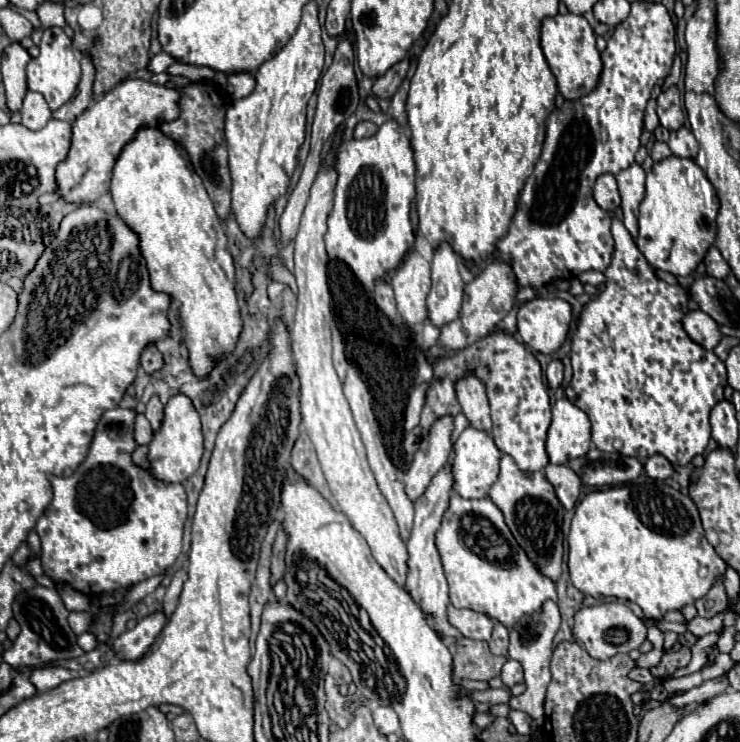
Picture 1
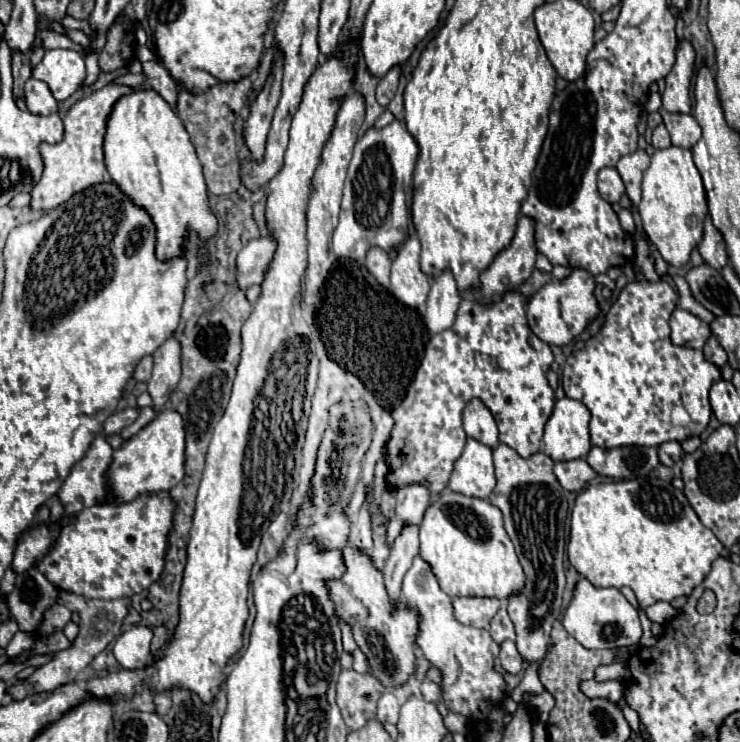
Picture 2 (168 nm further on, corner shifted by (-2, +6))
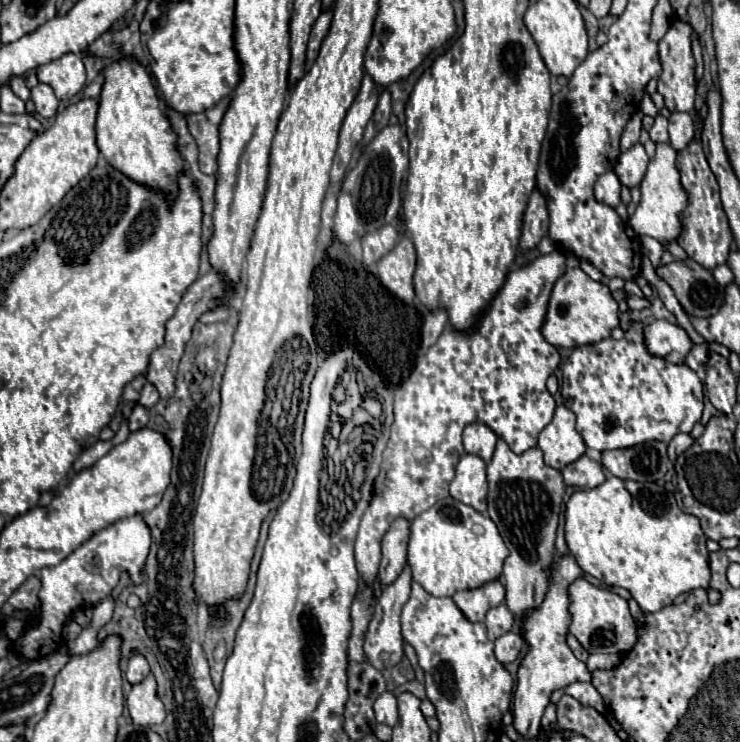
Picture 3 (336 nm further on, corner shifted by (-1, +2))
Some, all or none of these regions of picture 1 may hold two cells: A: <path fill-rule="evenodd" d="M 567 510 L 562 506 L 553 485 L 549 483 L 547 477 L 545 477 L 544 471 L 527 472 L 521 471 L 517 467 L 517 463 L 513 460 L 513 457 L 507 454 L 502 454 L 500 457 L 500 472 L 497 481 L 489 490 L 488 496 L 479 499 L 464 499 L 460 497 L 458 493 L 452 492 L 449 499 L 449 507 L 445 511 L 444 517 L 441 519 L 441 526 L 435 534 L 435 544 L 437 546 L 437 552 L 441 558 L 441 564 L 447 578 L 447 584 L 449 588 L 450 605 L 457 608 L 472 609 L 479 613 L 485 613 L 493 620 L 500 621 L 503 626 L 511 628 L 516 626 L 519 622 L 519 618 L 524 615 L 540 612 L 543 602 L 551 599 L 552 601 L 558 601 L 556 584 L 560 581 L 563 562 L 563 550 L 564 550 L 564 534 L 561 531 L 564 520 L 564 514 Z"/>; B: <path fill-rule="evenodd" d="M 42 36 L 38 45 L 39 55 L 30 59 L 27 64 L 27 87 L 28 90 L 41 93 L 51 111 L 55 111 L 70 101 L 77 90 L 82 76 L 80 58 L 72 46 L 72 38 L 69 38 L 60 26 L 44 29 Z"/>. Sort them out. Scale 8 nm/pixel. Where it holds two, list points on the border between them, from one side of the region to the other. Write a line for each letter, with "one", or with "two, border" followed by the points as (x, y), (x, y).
A: two, border (488, 495), (500, 511), (512, 537), (532, 564), (541, 575), (546, 576), (555, 584)
B: one

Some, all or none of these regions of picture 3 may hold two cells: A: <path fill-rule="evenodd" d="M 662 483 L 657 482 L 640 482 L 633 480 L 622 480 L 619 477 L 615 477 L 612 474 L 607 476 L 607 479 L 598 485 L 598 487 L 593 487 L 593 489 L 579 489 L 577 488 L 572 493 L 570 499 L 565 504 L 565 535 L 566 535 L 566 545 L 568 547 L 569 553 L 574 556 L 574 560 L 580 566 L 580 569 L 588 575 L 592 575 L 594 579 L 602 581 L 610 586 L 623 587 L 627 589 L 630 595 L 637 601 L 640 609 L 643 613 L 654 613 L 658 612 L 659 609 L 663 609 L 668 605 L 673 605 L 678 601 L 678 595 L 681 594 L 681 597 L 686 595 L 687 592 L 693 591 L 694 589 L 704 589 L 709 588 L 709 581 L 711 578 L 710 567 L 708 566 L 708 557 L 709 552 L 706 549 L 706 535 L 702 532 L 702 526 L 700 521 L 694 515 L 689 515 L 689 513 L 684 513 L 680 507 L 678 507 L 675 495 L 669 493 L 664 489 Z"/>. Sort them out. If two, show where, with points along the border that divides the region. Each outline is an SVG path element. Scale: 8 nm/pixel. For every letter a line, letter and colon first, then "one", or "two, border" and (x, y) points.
A: one

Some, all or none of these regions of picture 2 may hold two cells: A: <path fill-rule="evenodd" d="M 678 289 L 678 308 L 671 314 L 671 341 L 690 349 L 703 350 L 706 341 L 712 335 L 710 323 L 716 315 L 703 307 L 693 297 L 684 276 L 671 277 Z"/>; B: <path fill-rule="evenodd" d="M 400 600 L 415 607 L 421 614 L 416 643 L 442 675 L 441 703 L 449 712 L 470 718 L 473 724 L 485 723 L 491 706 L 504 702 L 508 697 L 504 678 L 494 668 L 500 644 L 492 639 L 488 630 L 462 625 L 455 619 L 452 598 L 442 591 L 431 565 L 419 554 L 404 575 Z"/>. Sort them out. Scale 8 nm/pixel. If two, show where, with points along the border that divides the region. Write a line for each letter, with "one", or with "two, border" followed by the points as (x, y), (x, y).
A: two, border (678, 307), (692, 312), (709, 324)
B: one

